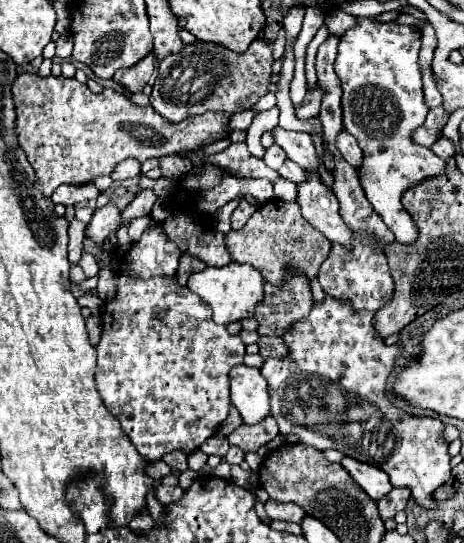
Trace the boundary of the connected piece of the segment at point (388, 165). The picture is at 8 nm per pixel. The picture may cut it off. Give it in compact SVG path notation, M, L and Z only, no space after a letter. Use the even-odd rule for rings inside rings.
M356 17L356 25L340 37L338 57L334 63L336 75L342 81L344 129L356 137L364 151L364 163L358 171L362 189L374 211L394 233L396 241L406 245L416 241L418 229L400 203L402 195L416 183L440 177L446 171L444 159L436 157L430 149L416 145L412 139L414 131L428 115L418 57L422 45L420 37L422 33L410 25Z

